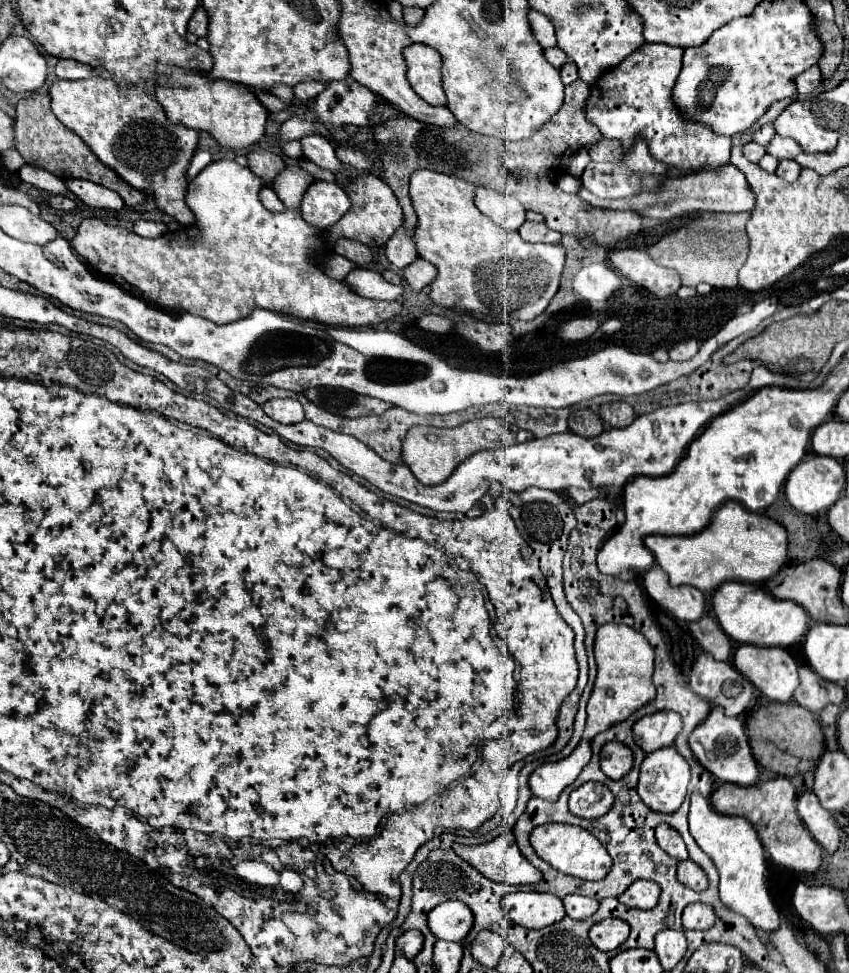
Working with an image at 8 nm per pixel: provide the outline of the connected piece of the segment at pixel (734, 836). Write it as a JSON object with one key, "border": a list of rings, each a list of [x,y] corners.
{"border":[[[699,791],[691,793],[691,809],[689,809],[689,831],[697,845],[713,859],[719,871],[719,897],[731,907],[735,913],[747,917],[747,921],[757,929],[761,943],[771,945],[769,935],[779,929],[779,911],[769,895],[767,887],[767,859],[765,849],[757,837],[757,831],[743,817],[725,817],[719,815],[709,799],[705,799]]]}

